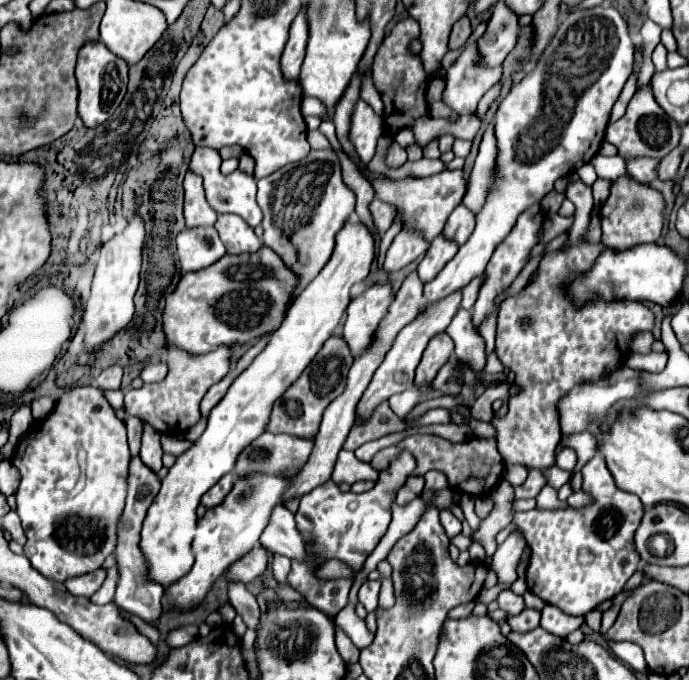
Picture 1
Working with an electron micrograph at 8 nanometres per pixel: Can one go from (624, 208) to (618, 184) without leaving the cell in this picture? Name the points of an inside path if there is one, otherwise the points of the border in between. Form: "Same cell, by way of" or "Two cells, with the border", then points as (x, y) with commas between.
Same cell, by way of (629, 196)

